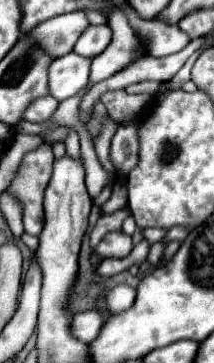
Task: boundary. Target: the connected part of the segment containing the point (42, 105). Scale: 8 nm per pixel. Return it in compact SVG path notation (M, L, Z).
M41 97L27 107L27 111L23 113L23 119L31 121L31 123L45 123L55 113L57 105L59 105L59 101L55 101L53 97Z

